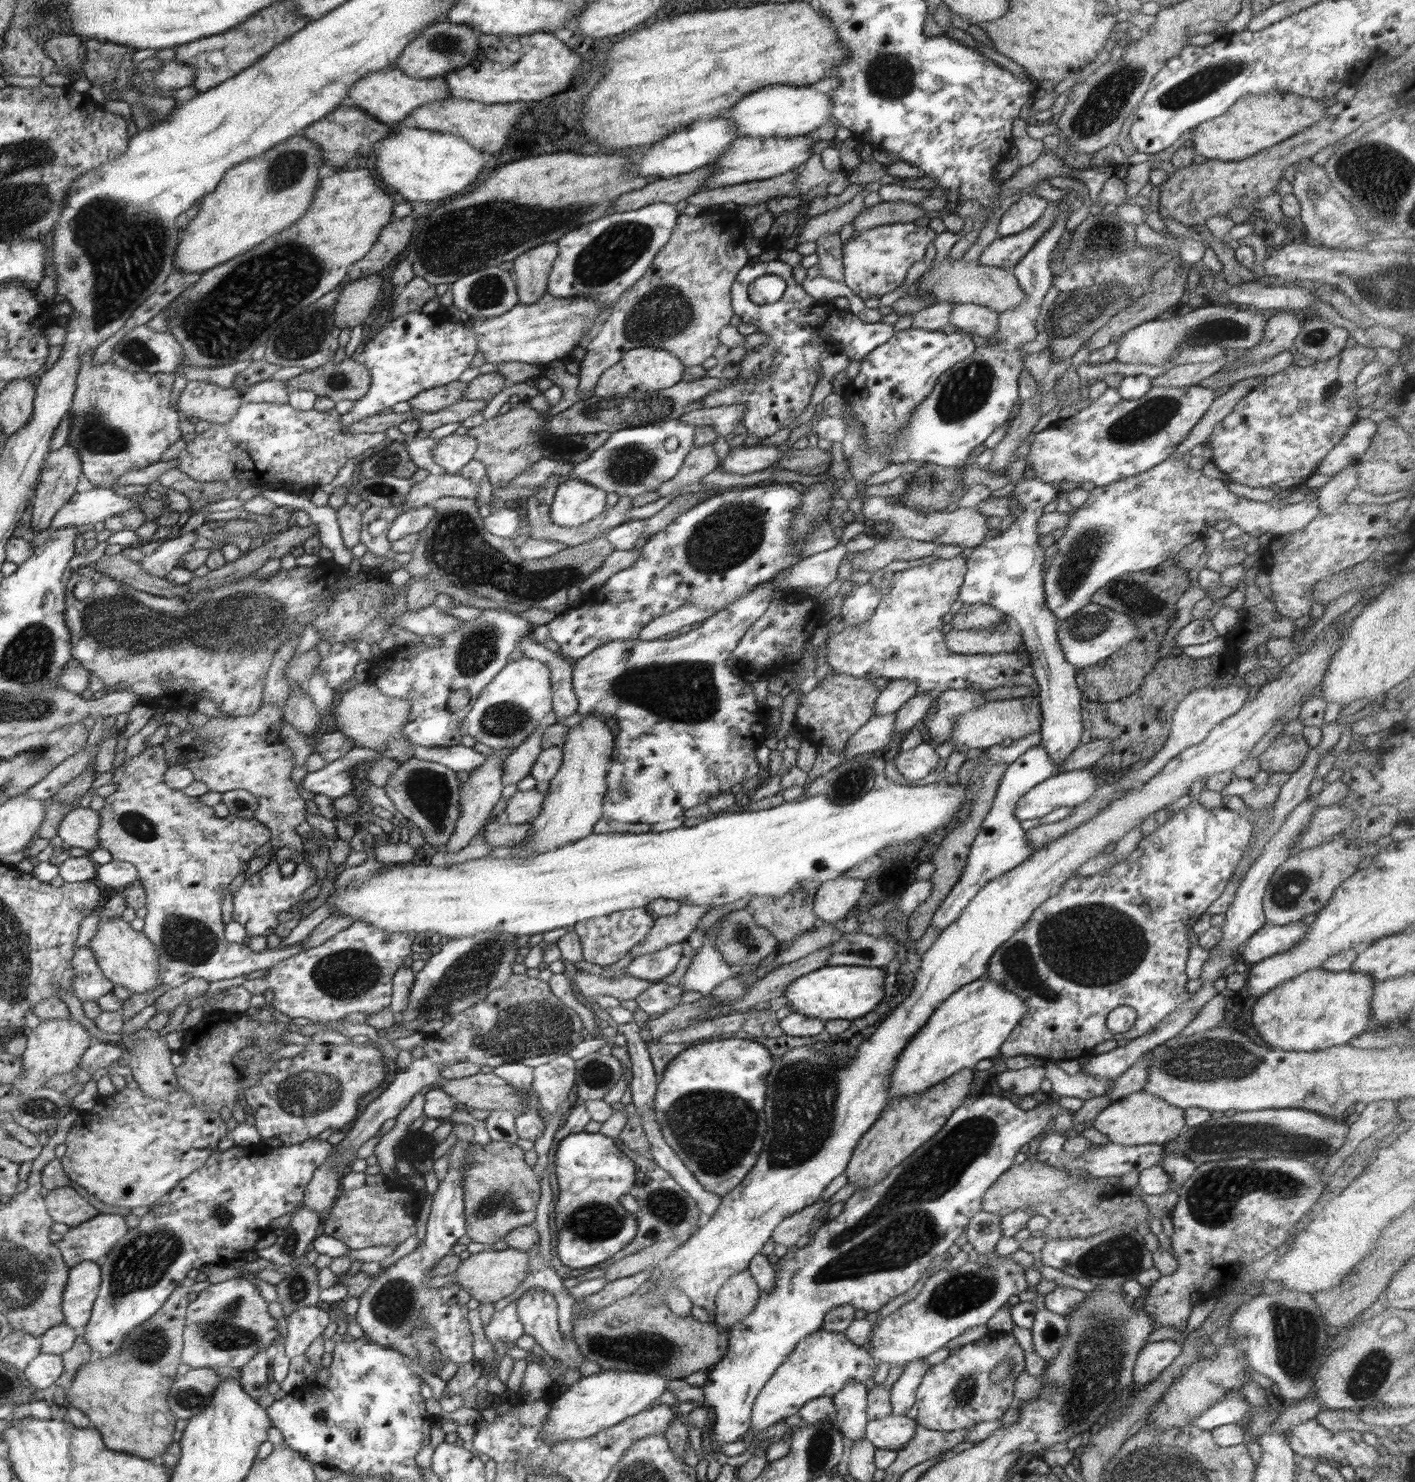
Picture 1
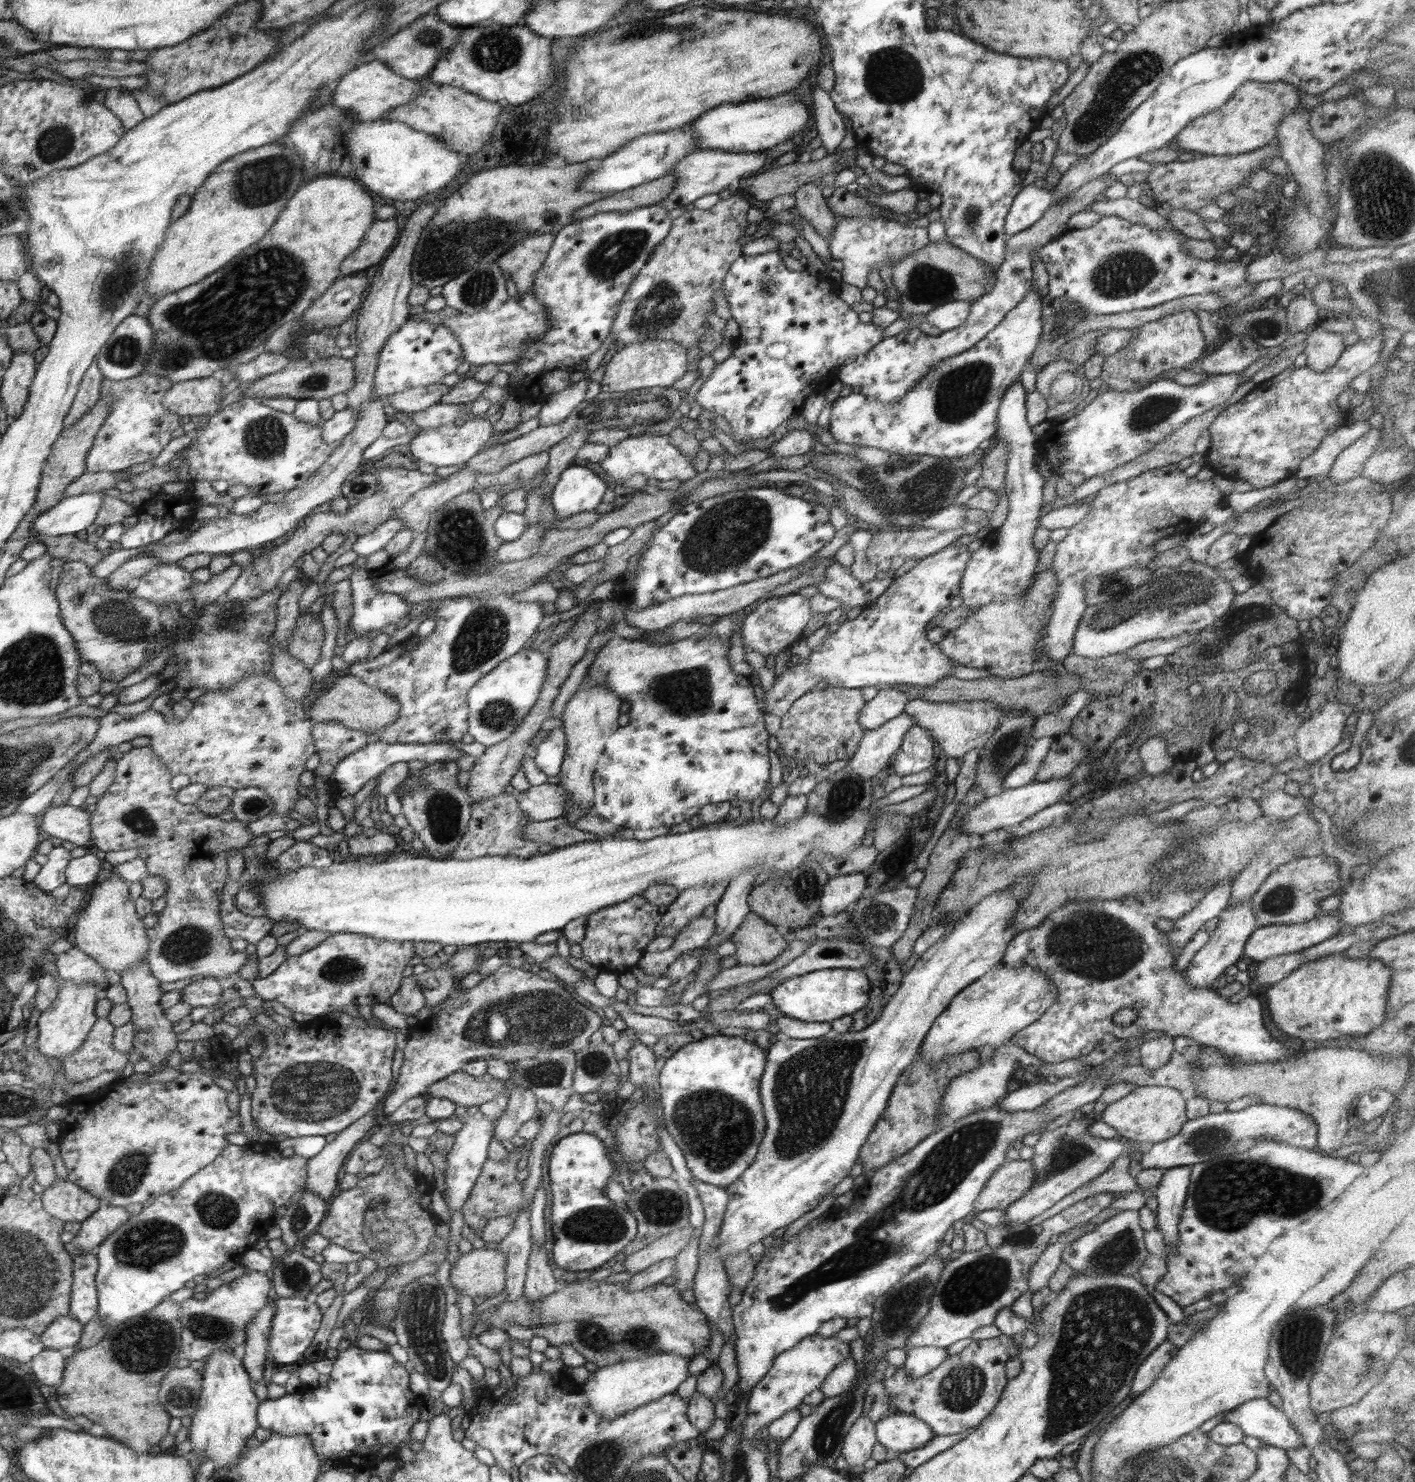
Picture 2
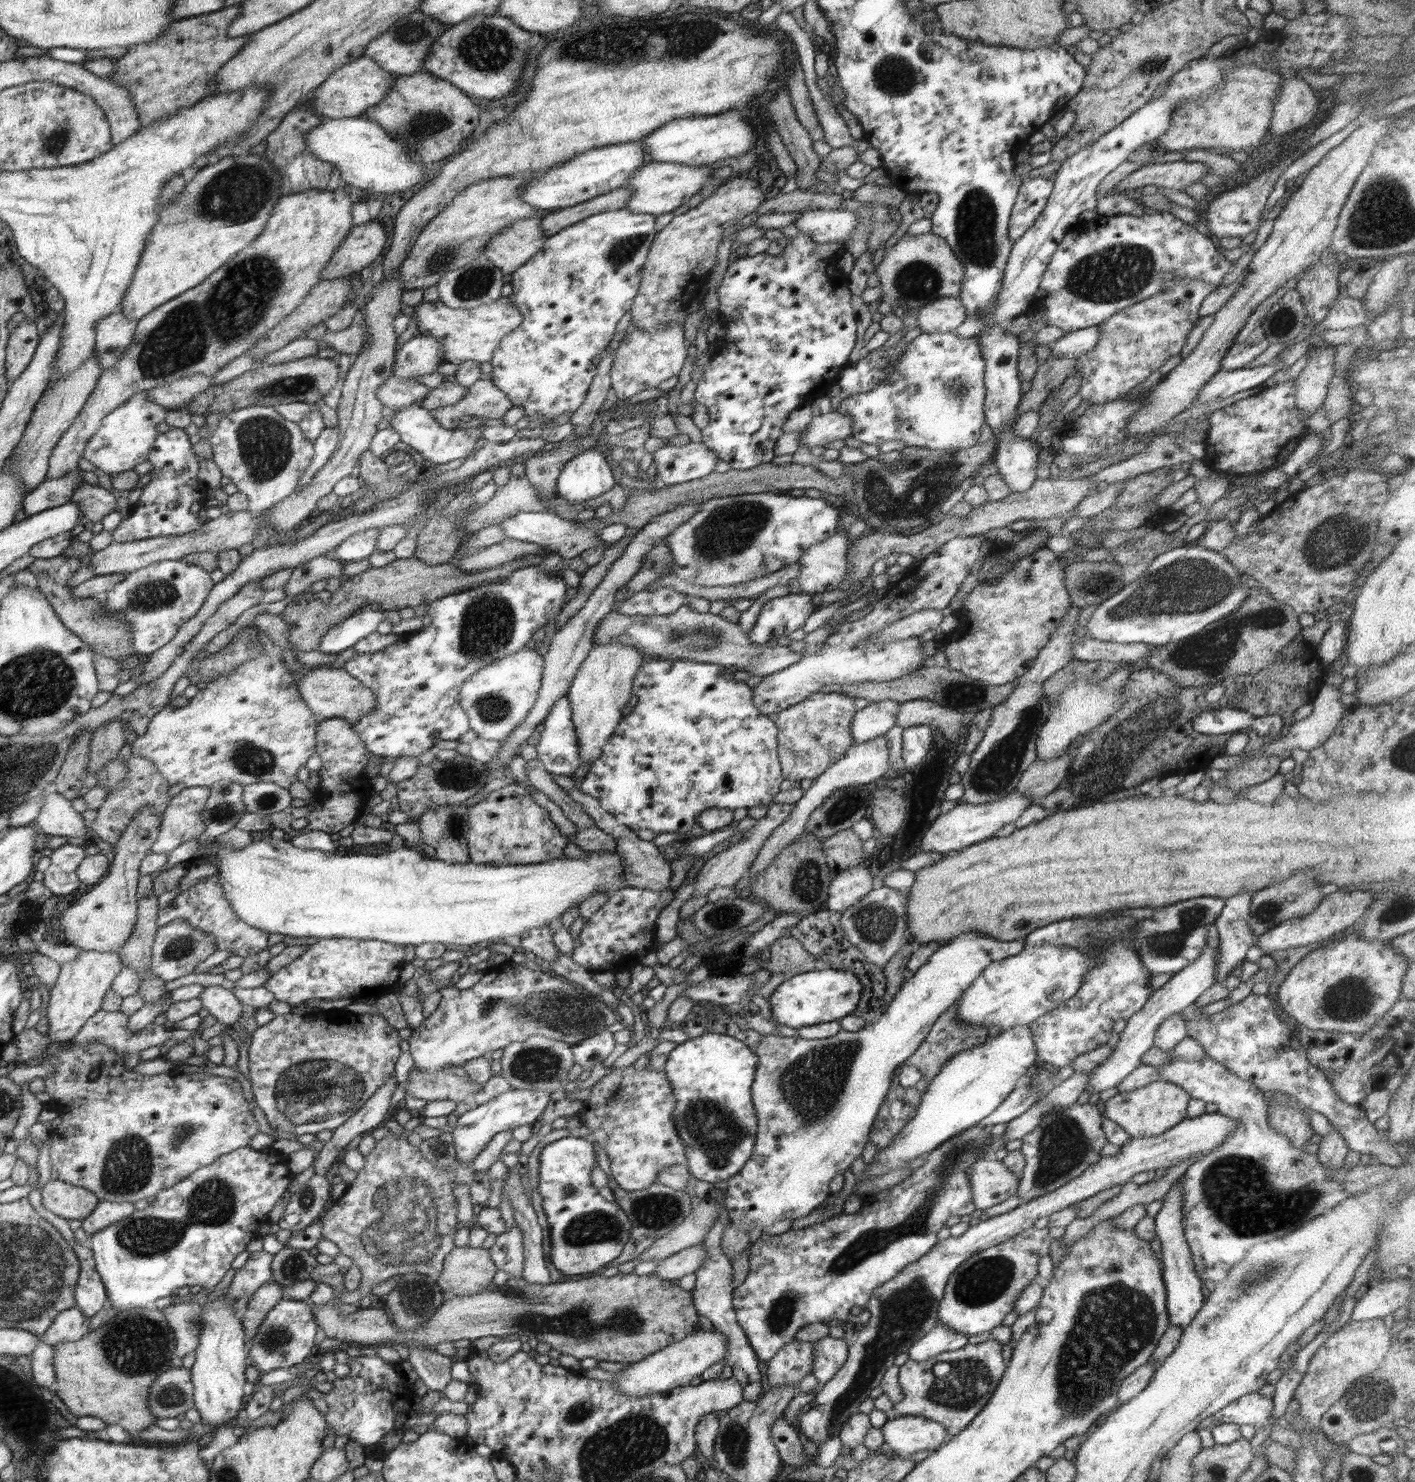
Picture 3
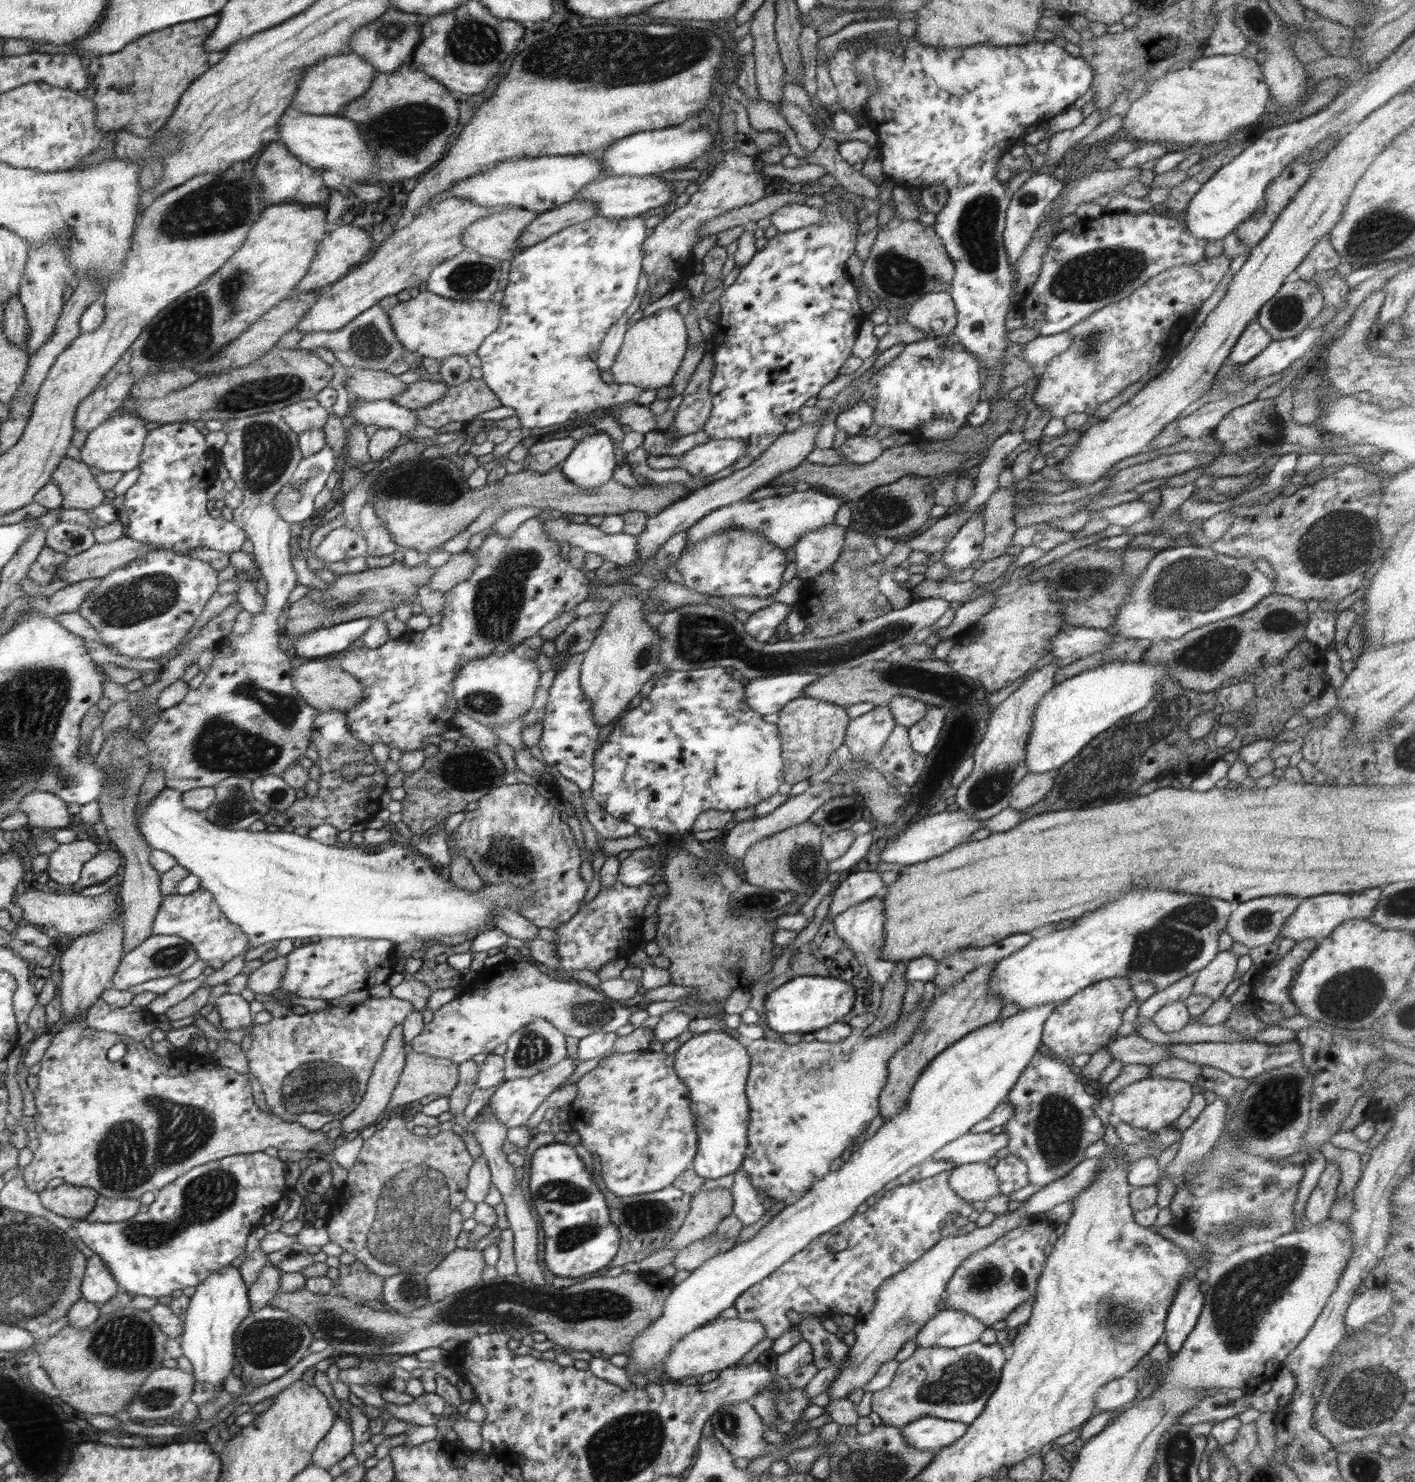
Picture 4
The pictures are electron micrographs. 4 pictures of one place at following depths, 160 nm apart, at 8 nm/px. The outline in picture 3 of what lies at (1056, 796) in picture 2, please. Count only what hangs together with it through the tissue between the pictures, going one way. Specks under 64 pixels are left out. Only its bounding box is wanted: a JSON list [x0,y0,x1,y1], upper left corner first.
[918,790,1034,856]

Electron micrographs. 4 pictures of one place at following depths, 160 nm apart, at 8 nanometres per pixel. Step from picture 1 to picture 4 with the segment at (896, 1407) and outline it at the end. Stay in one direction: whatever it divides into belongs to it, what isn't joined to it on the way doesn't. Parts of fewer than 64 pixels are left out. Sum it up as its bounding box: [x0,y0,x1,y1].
[916,1310,988,1348]

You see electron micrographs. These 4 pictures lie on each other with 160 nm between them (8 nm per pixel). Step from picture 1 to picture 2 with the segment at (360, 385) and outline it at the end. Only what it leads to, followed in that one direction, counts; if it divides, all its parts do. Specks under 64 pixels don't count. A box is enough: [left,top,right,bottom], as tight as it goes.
[242,356,357,401]

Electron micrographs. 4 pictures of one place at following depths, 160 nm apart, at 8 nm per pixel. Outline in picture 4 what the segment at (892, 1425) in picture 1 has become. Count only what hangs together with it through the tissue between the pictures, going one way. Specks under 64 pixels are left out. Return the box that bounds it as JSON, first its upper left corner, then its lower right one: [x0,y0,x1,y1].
[901,1416,968,1453]

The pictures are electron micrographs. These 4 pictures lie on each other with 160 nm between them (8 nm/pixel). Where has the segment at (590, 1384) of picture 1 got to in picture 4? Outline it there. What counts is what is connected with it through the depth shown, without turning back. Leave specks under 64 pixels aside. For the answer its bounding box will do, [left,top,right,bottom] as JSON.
[660,1318,766,1383]

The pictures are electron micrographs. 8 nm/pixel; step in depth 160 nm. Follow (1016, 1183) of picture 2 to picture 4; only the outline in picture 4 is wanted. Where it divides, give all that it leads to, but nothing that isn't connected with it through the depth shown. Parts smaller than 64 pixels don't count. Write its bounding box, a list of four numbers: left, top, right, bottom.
[949,1163,1002,1202]

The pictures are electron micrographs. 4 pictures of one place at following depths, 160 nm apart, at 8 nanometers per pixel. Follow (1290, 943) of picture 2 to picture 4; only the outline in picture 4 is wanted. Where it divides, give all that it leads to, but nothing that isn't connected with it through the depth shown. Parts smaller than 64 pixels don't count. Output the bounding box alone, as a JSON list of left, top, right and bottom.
[1280,887,1382,943]

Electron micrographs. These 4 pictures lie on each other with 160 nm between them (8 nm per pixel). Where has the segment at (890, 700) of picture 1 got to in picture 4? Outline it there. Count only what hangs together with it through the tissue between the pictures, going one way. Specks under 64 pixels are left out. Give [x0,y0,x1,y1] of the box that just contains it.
[843,706,898,762]

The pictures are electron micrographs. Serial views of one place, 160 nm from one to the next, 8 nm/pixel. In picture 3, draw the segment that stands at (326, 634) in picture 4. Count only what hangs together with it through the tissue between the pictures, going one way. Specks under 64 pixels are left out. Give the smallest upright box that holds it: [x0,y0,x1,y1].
[318,606,385,654]

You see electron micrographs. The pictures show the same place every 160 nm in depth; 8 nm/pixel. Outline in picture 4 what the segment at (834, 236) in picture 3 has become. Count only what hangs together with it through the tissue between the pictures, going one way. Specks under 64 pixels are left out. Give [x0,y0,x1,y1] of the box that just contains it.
[768,204,825,232]

